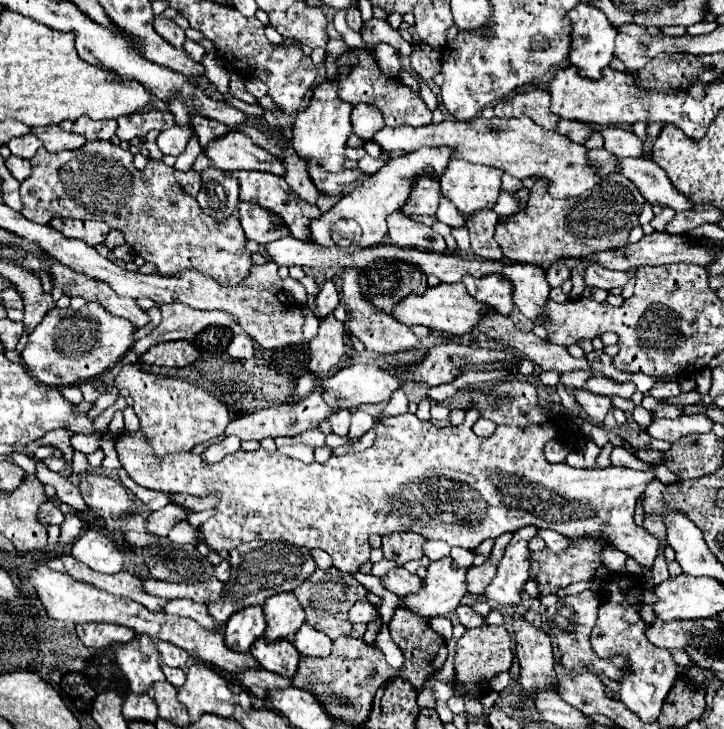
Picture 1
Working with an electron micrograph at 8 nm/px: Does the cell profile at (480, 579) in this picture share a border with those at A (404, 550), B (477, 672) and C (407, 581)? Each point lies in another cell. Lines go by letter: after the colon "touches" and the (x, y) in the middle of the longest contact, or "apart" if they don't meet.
A: apart
B: apart
C: apart

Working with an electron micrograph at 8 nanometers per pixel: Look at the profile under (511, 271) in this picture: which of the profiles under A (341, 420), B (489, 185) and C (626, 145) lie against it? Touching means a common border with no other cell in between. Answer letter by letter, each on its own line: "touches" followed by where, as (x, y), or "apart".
A: apart
B: apart
C: apart

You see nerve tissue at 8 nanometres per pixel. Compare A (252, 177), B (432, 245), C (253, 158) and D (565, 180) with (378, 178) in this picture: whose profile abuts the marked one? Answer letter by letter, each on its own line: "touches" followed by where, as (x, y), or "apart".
A: touches (308, 227)
B: touches (386, 220)
C: apart
D: touches (434, 147)

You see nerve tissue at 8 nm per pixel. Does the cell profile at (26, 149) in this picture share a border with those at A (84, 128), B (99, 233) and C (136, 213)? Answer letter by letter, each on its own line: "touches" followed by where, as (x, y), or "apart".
A: apart
B: apart
C: touches (35, 152)

